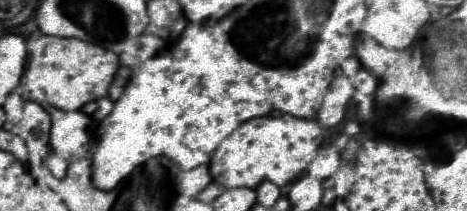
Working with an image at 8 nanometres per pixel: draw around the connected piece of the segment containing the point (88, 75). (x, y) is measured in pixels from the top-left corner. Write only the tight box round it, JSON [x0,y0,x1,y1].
[25,36,119,110]

